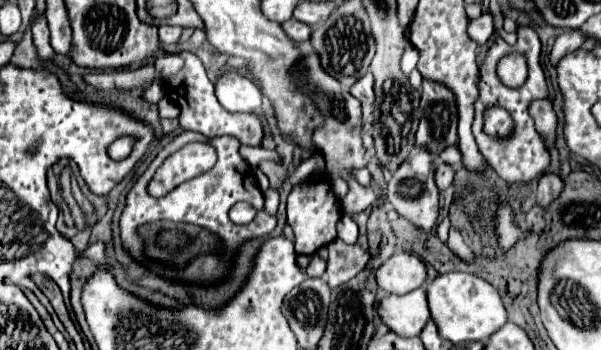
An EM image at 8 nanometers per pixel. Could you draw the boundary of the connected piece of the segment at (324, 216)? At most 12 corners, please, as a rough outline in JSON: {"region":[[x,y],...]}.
{"region":[[327,182],[293,188],[287,222],[295,252],[335,236],[339,202]]}

